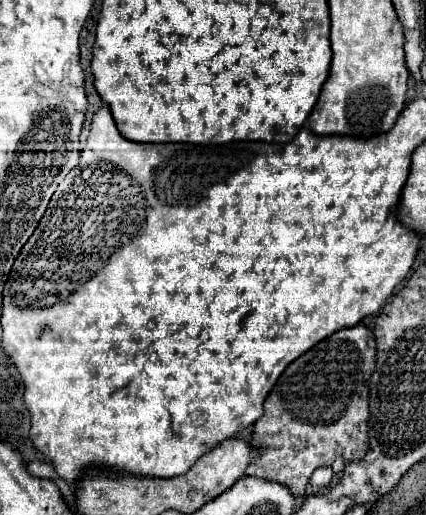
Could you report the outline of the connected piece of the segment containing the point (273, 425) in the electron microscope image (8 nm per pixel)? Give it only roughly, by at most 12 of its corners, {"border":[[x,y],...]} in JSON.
{"border":[[336,331],[276,381],[246,475],[306,495],[362,459],[376,339]]}

